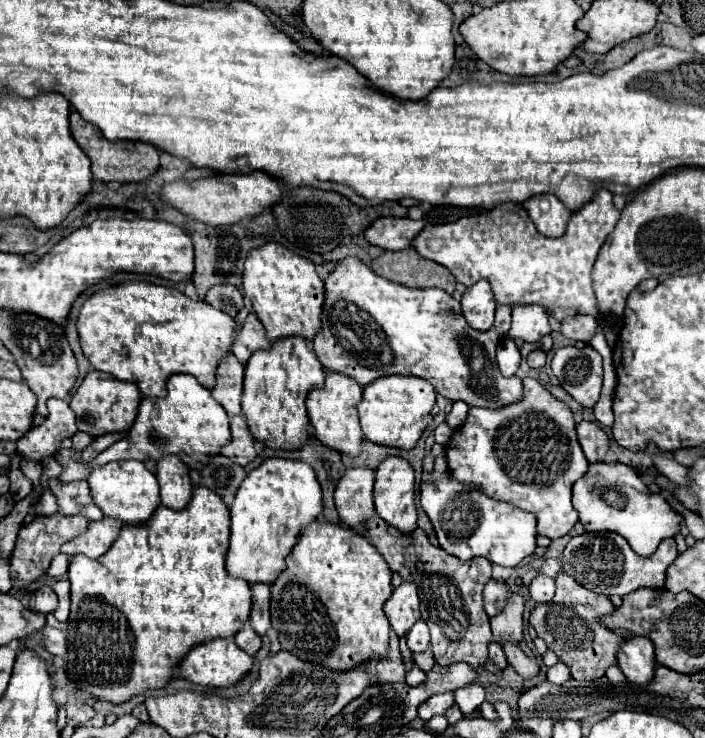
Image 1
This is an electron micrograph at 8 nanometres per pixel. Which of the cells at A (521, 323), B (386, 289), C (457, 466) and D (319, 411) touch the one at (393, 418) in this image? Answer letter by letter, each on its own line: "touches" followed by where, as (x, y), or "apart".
A: apart
B: touches (406, 374)
C: apart
D: touches (358, 414)

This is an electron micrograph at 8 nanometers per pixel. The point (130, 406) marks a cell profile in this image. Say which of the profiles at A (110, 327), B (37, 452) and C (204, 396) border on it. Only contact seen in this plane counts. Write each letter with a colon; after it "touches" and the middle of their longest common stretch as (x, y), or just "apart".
A: touches (120, 379)
B: touches (73, 413)
C: touches (136, 415)

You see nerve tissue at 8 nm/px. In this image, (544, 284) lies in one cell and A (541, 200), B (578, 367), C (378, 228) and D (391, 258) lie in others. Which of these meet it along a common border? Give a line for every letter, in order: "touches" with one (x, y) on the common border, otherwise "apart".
A: touches (537, 227)
B: apart
C: touches (417, 234)
D: touches (436, 262)

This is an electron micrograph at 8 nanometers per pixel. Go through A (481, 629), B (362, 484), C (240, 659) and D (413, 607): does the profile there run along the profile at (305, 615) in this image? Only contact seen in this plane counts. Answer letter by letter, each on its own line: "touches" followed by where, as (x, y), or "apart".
A: touches (378, 552)
B: touches (349, 526)
C: apart
D: touches (384, 611)

